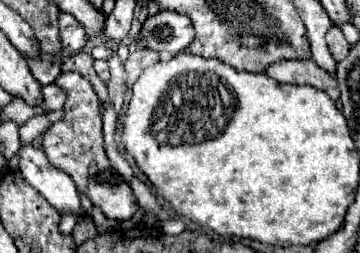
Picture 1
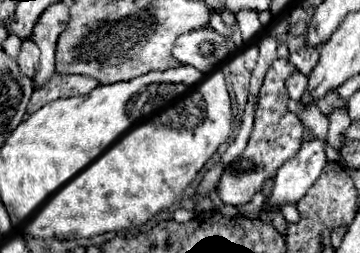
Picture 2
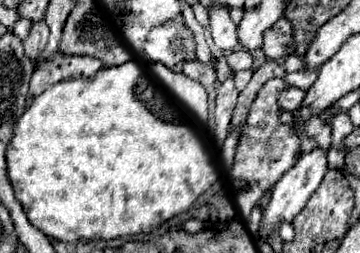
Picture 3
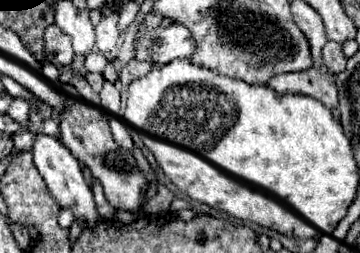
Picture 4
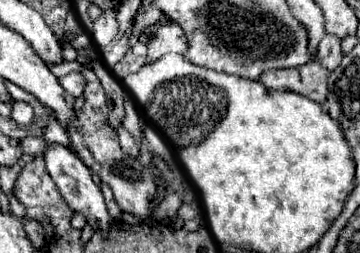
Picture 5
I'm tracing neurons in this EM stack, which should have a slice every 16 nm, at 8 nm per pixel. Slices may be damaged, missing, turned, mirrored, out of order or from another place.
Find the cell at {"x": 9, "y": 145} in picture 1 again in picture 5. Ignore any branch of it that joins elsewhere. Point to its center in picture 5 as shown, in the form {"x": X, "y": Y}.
{"x": 22, "y": 113}

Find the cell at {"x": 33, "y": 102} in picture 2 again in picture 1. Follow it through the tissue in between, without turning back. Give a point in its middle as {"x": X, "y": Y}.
{"x": 298, "y": 72}

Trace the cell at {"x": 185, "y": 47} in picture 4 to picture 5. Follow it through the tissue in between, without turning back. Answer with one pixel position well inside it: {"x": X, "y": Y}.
{"x": 166, "y": 37}

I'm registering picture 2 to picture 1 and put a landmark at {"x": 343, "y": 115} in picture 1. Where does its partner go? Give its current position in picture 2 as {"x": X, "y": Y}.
{"x": 17, "y": 127}

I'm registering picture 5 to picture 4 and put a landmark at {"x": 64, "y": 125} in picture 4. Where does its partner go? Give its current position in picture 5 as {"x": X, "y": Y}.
{"x": 71, "y": 132}

